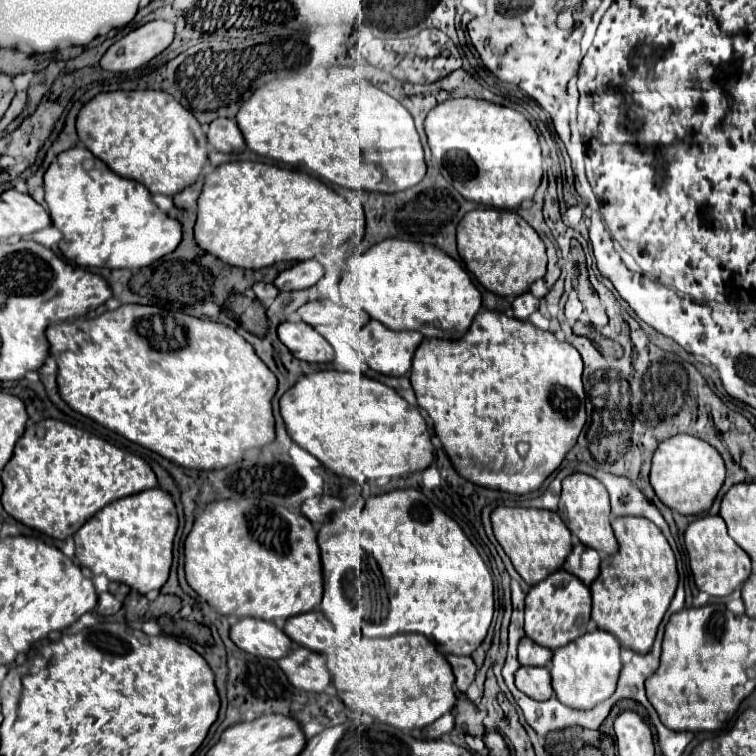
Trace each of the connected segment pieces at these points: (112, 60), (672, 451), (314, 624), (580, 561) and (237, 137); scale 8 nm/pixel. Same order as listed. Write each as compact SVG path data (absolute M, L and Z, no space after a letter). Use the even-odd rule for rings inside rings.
M153 20L117 40L101 58L101 68L109 72L135 70L161 54L175 38L175 24Z
M677 434L659 444L651 466L651 486L665 506L685 516L707 512L725 482L725 462L719 450L701 438Z
M311 610L287 618L283 630L293 642L315 652L327 652L335 644L333 624L325 618L321 610Z
M575 542L563 568L569 574L575 574L581 582L587 582L587 586L591 586L591 582L599 576L599 566L601 566L601 554L581 542Z
M217 118L215 122L211 122L207 138L209 138L209 144L217 152L237 154L245 148L245 140L243 140L243 134L241 134L237 122L229 120L229 118Z

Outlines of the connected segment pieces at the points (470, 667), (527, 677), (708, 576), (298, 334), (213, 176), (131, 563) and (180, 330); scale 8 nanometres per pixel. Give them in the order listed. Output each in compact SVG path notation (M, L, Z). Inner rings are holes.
M447 656L447 660L451 662L451 666L455 670L457 688L461 692L465 692L469 688L469 684L475 680L475 672L477 672L473 658L471 656Z
M521 666L515 674L515 684L523 694L527 694L533 700L549 700L553 696L551 674L547 668Z
M707 514L707 516L699 516L695 522L691 522L685 532L685 548L689 554L689 562L691 562L691 570L693 570L697 588L711 596L729 596L751 574L751 558L727 534L727 526L721 516Z
M283 322L279 326L279 338L281 342L297 356L299 360L305 362L315 362L315 364L327 364L333 362L333 348L331 344L309 324L305 322Z
M227 162L205 176L205 186L197 202L195 240L199 248L237 268L265 268L277 262L301 262L315 258L347 242L357 230L359 218L349 202L327 184L305 172L279 168L263 162Z
M149 488L111 502L87 520L73 536L77 546L75 558L93 574L105 574L109 580L123 582L133 590L147 594L159 590L169 578L177 528L179 518L171 494L161 488Z
M123 304L121 308L113 312L105 312L93 320L75 320L75 322L61 322L47 328L47 340L51 344L51 356L55 358L59 366L57 382L61 398L79 414L89 416L91 420L99 422L101 426L125 436L127 440L149 448L151 452L157 452L159 456L183 466L183 468L197 468L197 470L219 470L225 466L231 466L243 458L243 454L251 448L263 448L275 440L275 418L271 400L277 392L277 378L267 368L267 364L257 356L255 348L239 336L233 328L213 322L213 320L201 320L187 316L183 312L169 312L161 310L157 306L139 306L139 304Z

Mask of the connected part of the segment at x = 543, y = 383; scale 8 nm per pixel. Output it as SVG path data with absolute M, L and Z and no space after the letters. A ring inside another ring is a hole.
M481 310L463 338L425 338L419 344L413 356L411 384L419 406L429 412L437 436L461 476L493 490L529 494L539 490L545 478L559 468L587 422L581 374L583 360L571 344L535 328L529 320Z

